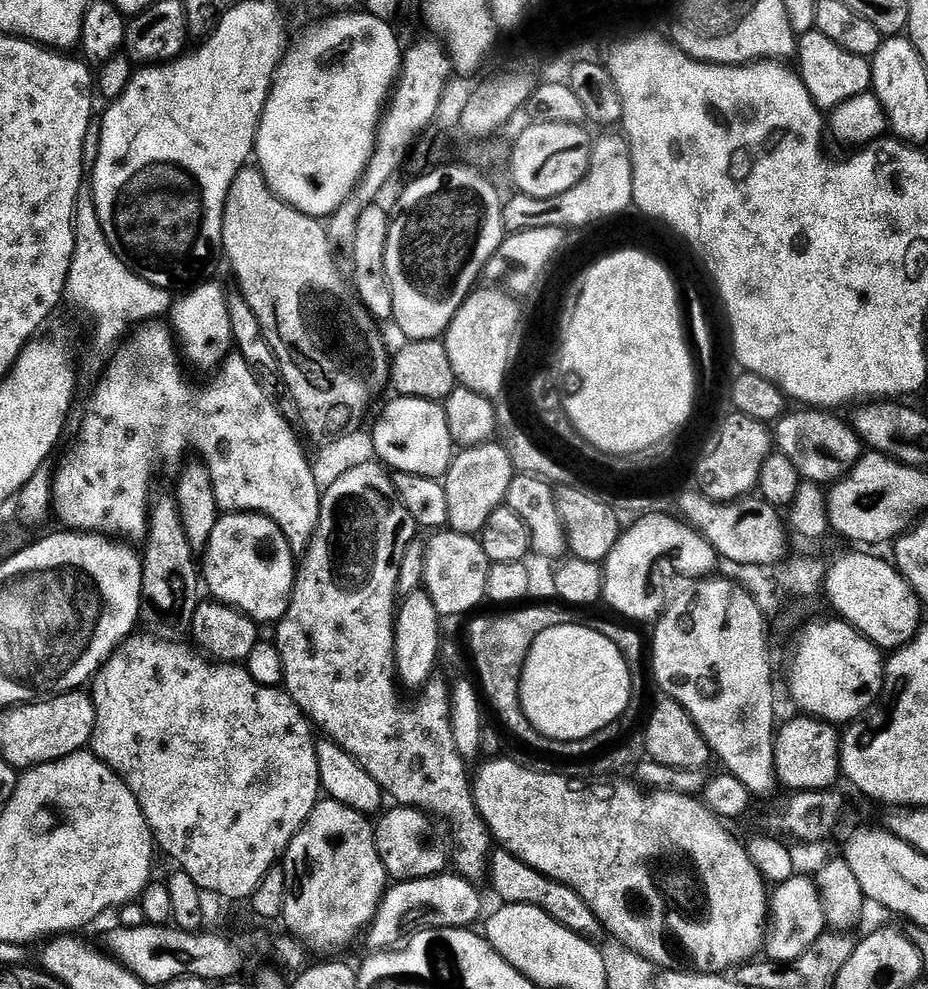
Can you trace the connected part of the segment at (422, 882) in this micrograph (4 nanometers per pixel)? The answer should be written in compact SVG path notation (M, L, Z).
M459 874L448 875L393 883L385 891L380 909L366 929L366 937L368 936L368 944L372 950L395 949L409 934L425 928L471 929L472 923L479 918L480 911L484 908L484 900L476 889L479 887Z

